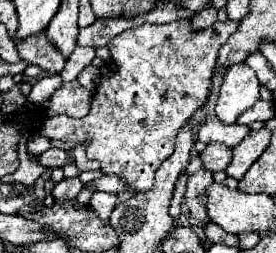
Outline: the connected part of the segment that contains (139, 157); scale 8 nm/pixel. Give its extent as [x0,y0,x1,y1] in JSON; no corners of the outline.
[39,20,237,194]

